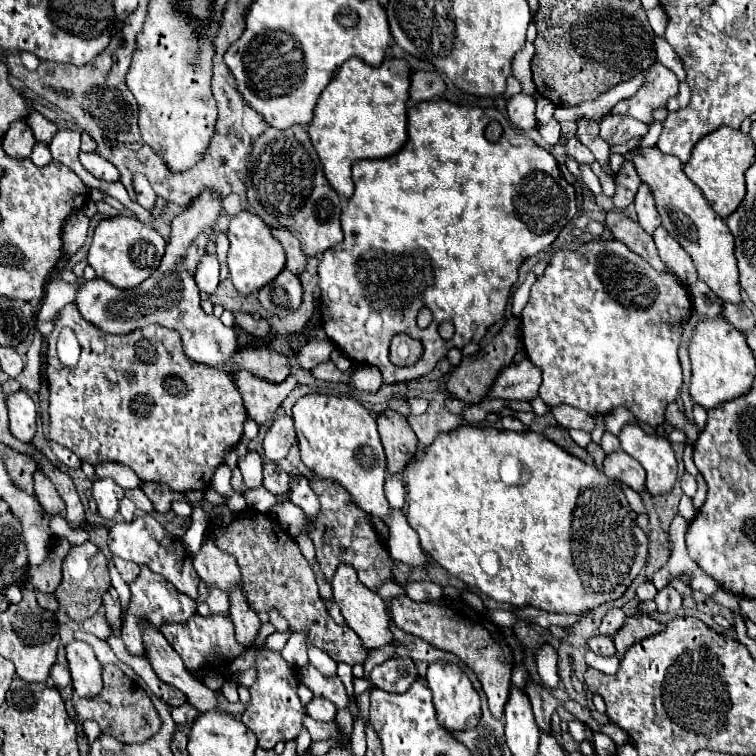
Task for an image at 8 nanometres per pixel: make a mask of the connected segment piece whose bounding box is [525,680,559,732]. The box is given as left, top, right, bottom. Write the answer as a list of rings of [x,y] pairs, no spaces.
[[[527,680],[525,692],[533,704],[533,714],[535,714],[539,728],[545,732],[551,732],[551,714],[559,706],[557,698],[545,686],[541,686],[539,682],[533,682],[533,680]]]

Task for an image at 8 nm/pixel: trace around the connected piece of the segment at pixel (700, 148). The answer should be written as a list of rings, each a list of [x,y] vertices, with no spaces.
[[[727,126],[703,136],[693,148],[691,160],[685,166],[687,176],[701,188],[703,196],[711,202],[713,210],[725,220],[731,216],[745,196],[745,170],[755,162],[755,144],[749,134]]]

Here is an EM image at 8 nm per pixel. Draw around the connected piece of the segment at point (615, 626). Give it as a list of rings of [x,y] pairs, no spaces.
[[[611,608],[611,610],[605,614],[605,618],[603,618],[601,626],[599,626],[599,634],[615,636],[615,632],[623,626],[625,618],[627,618],[627,616],[625,616],[625,612],[623,612],[621,608]]]

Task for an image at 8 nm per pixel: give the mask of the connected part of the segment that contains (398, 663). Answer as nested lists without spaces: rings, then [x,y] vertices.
[[[389,658],[383,664],[375,666],[369,678],[377,688],[401,694],[407,692],[407,688],[419,678],[419,674],[411,658]]]

